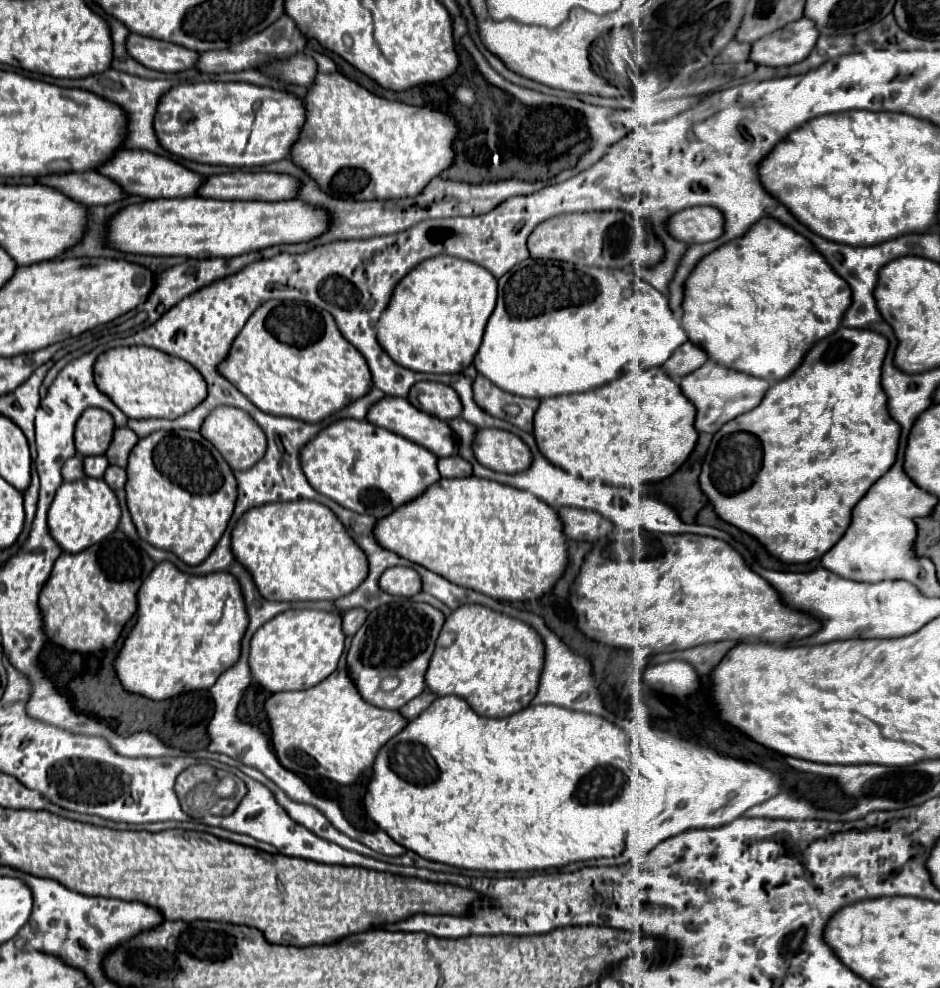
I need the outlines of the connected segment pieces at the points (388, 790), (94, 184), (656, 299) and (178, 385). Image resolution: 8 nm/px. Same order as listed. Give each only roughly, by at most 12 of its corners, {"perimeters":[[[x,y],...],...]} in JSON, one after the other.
{"perimeters":[[[442,696],[364,808],[464,870],[620,856],[628,736]],[[94,170],[36,178],[86,206],[126,196],[116,182]],[[520,262],[474,368],[550,398],[688,340],[622,270]],[[110,348],[94,382],[128,418],[174,420],[206,398],[188,362]]]}

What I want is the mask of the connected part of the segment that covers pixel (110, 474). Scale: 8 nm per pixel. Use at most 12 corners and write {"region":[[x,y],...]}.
{"region":[[108,466],[104,480],[112,490],[124,488],[126,470]]}

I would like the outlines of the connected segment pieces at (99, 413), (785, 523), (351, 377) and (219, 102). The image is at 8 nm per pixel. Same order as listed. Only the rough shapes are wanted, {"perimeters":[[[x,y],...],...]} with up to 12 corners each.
{"perimeters":[[[88,408],[76,422],[74,446],[82,456],[104,454],[112,416]],[[840,326],[714,434],[700,488],[786,564],[894,464],[888,340]],[[266,300],[218,372],[320,422],[372,376],[330,312]],[[246,82],[164,92],[154,132],[184,160],[288,158],[302,100]]]}

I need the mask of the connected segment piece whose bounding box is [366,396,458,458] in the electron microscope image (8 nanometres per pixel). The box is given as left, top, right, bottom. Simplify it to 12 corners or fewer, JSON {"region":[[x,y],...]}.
{"region":[[384,396],[366,420],[434,456],[458,452],[444,420]]}

